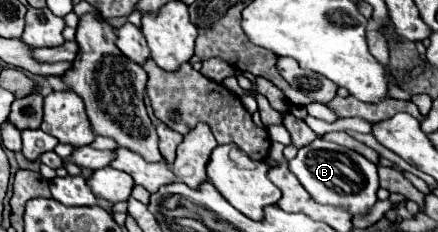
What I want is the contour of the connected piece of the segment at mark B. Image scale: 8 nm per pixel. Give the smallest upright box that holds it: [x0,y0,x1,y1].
[290,137,380,215]

